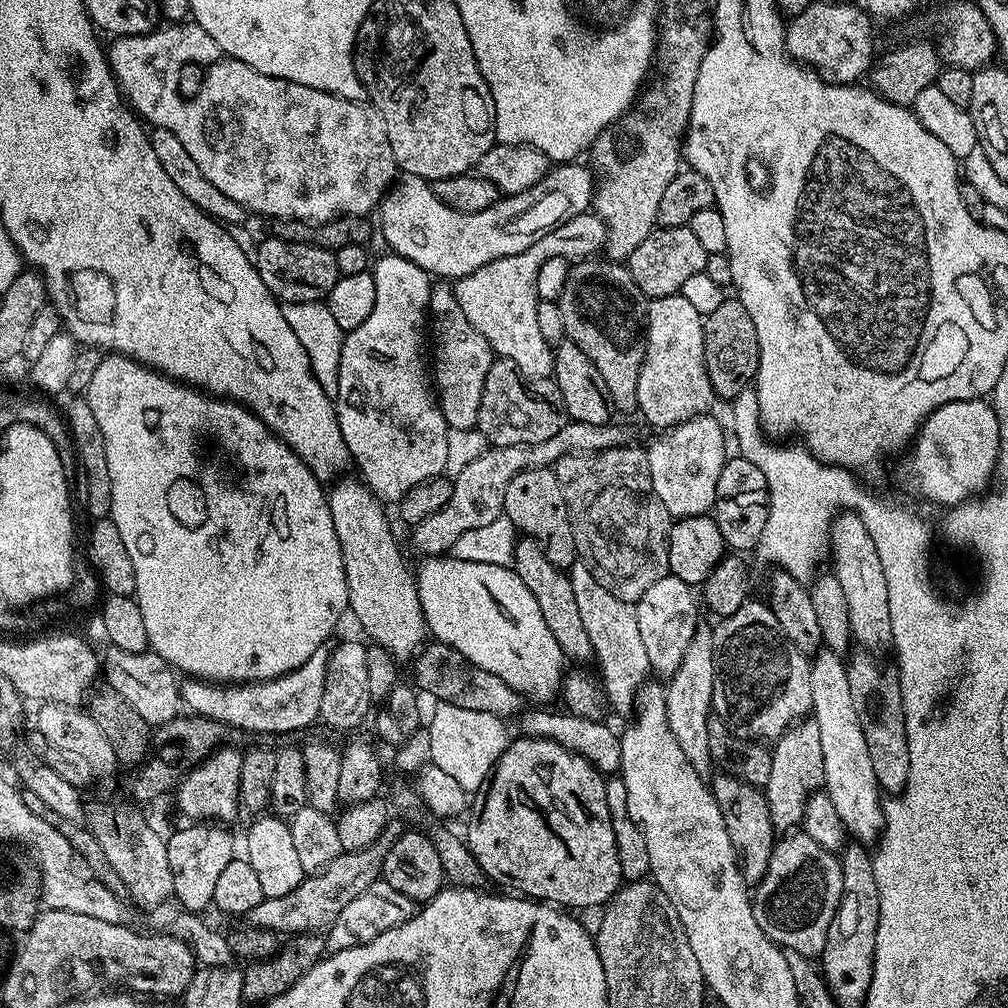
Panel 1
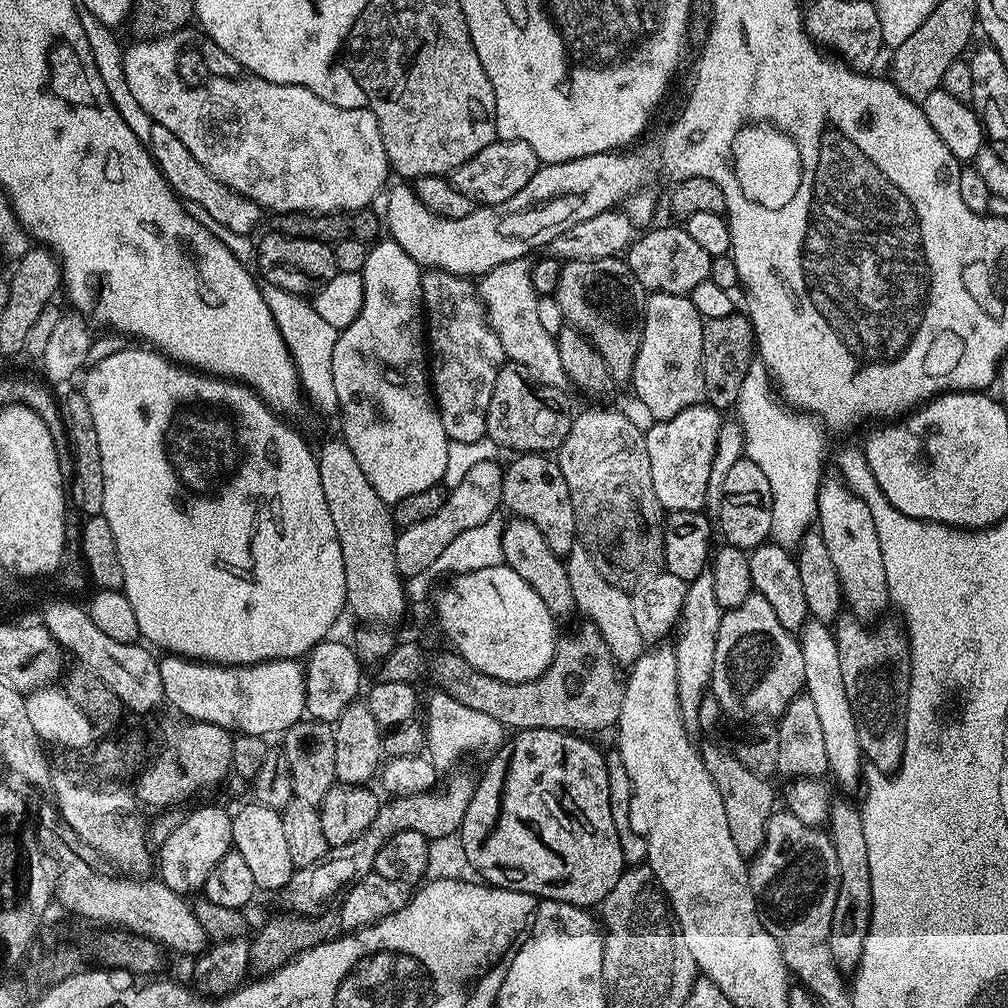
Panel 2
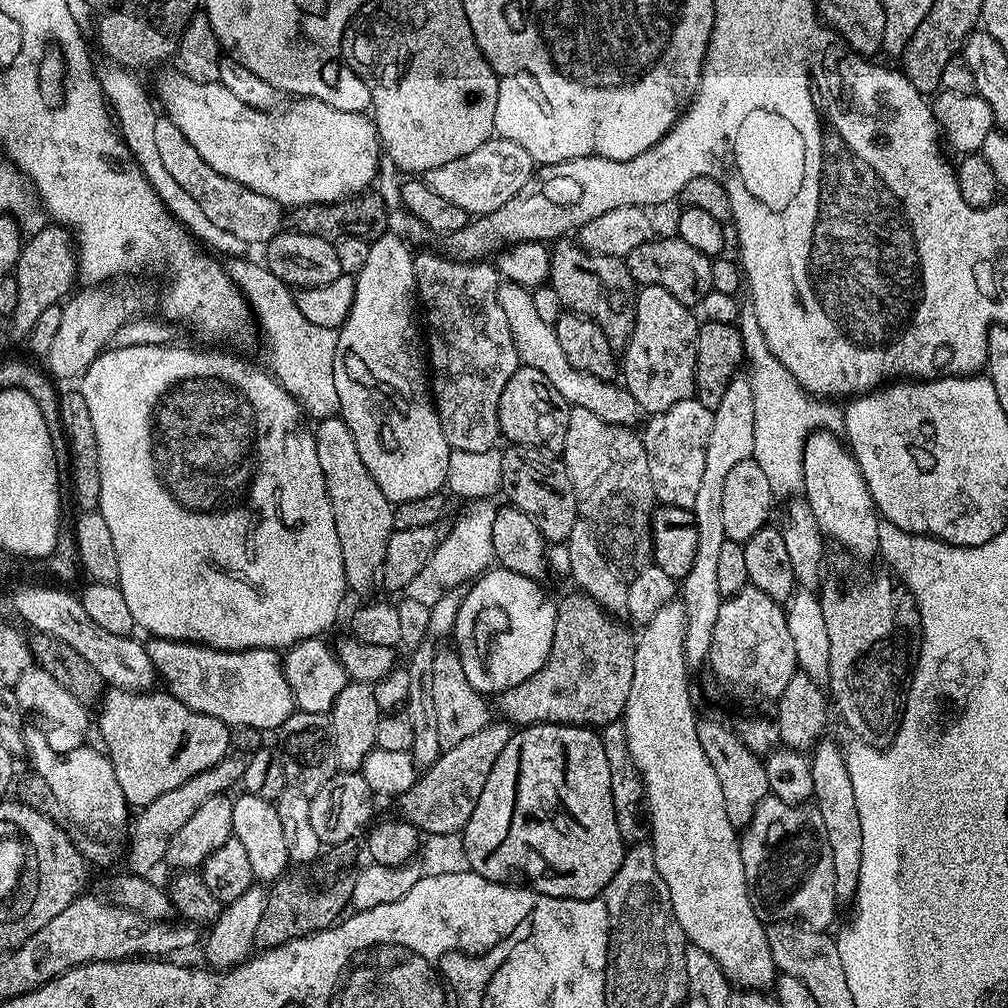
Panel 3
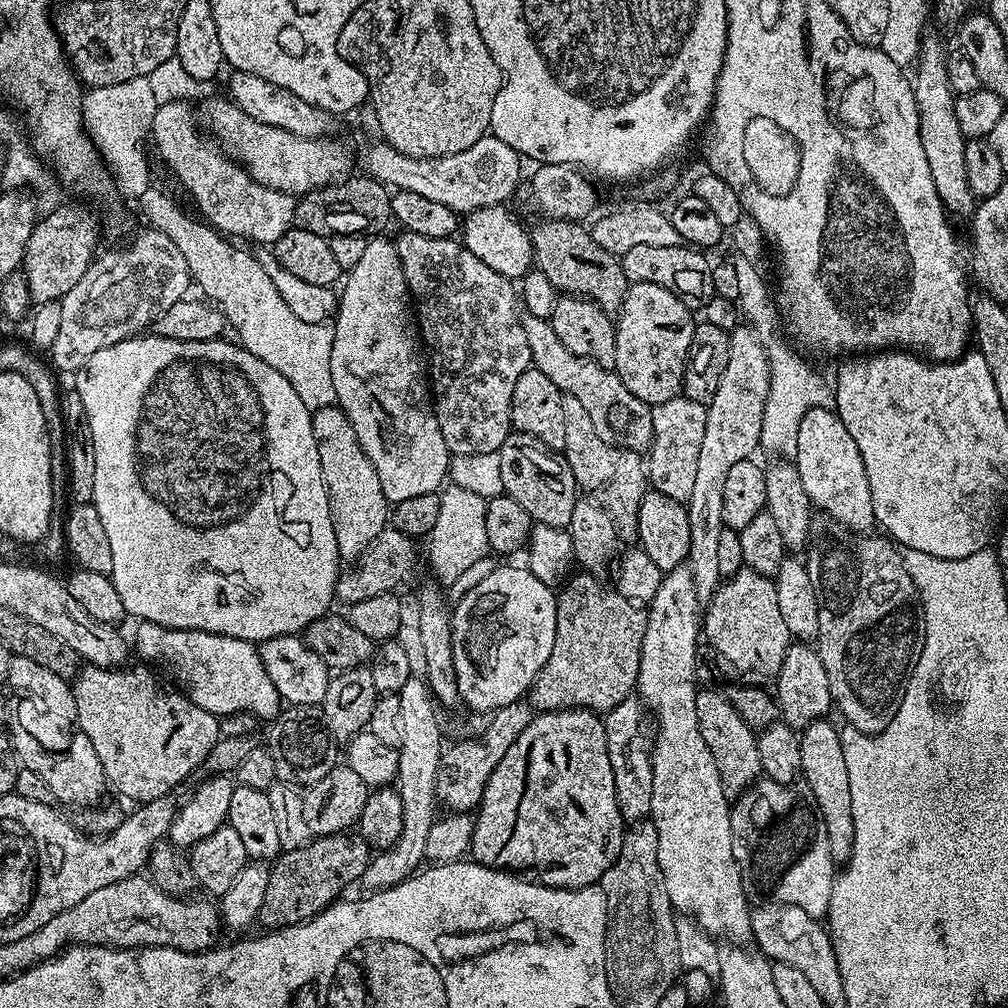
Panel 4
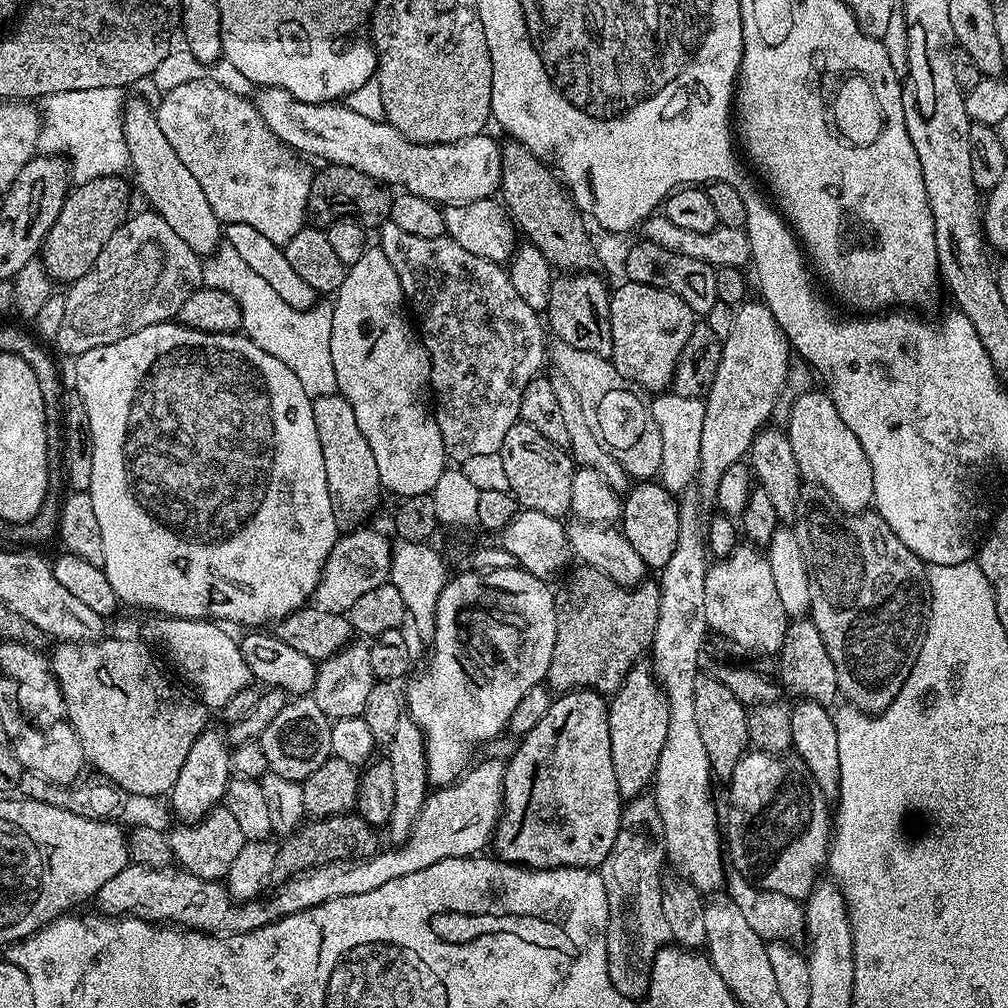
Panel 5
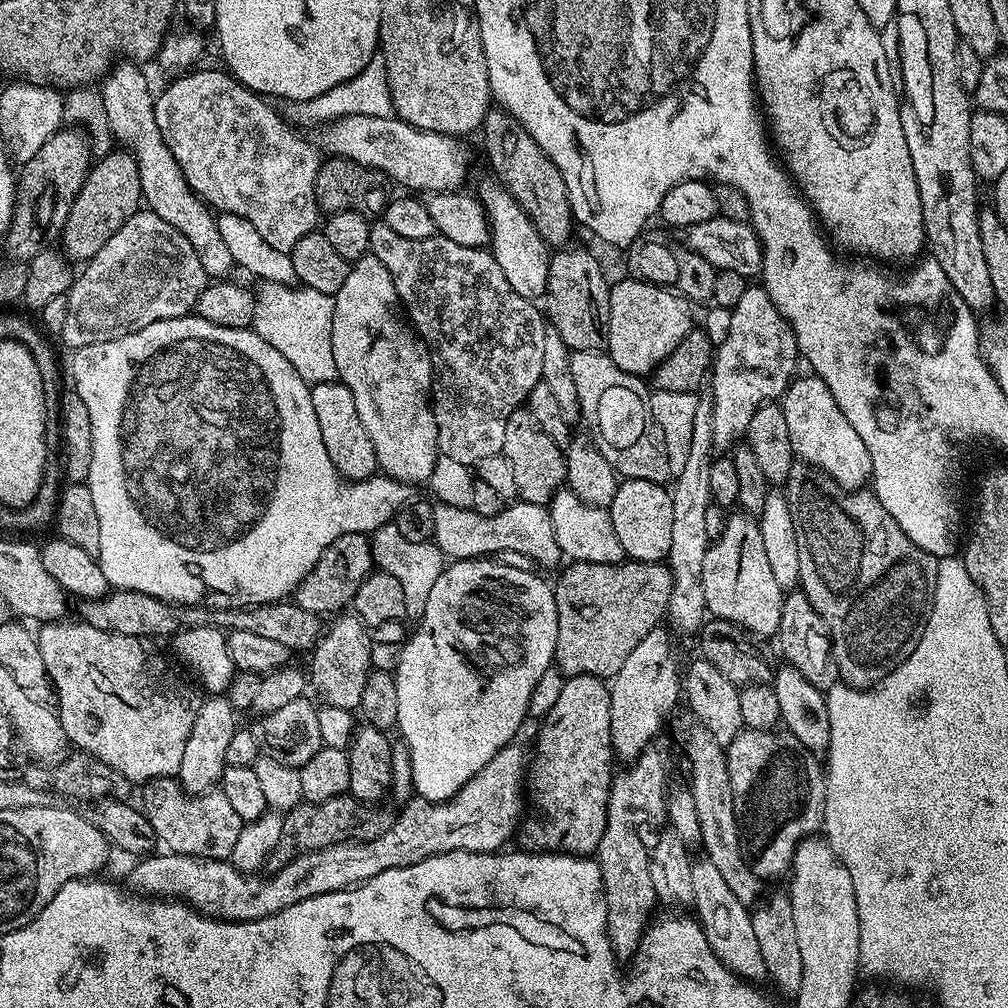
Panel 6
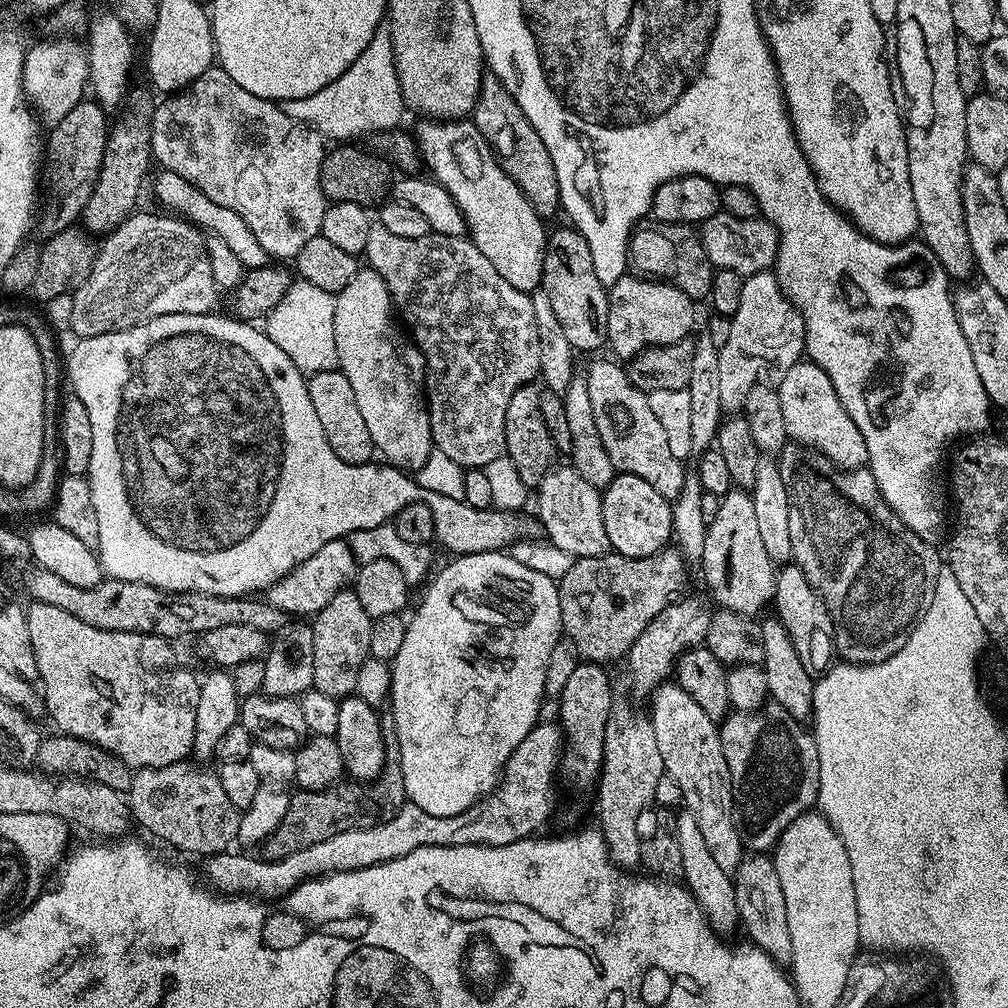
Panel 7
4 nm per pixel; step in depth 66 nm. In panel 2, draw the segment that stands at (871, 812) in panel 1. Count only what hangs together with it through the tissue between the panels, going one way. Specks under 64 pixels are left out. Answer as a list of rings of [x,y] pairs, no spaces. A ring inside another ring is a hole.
[[[809,619],[798,632],[802,650],[802,670],[804,671],[804,692],[814,702],[818,719],[822,725],[822,735],[826,741],[828,772],[846,791],[852,792],[862,784],[862,753],[858,746],[858,730],[854,726],[854,714],[842,686],[842,670],[838,663],[836,633],[820,620]]]

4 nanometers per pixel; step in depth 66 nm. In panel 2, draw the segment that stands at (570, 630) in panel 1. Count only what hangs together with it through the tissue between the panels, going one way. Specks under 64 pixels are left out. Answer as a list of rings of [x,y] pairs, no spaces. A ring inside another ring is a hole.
[[[519,518],[509,519],[502,534],[502,554],[504,563],[510,570],[514,570],[514,574],[518,574],[518,578],[522,578],[522,582],[526,582],[526,586],[530,586],[530,590],[534,590],[534,594],[538,594],[538,598],[542,598],[546,610],[550,610],[553,618],[563,622],[568,615],[576,612],[567,563],[556,556],[554,550],[550,550],[550,542],[542,538],[534,522],[526,522]]]

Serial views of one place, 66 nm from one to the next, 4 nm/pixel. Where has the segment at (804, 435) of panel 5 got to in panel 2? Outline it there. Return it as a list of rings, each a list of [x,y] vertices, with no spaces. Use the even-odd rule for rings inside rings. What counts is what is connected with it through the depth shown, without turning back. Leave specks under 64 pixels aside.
[[[825,479],[820,486],[816,515],[820,537],[826,542],[826,550],[830,550],[834,570],[840,579],[840,591],[847,611],[862,621],[875,621],[884,614],[879,612],[890,608],[890,601],[886,562],[882,562],[882,546],[878,546],[878,530],[874,530],[874,518],[870,518],[870,506],[854,495],[843,479]]]

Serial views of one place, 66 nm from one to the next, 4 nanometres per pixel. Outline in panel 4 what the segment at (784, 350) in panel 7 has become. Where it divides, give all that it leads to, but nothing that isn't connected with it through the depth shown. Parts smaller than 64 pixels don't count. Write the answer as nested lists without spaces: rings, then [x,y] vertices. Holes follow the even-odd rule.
[[[747,326],[731,329],[726,370],[722,370],[722,382],[718,382],[718,391],[706,406],[706,434],[702,434],[694,490],[686,501],[690,518],[690,550],[686,562],[692,570],[694,590],[702,602],[711,600],[722,583],[718,572],[717,545],[725,528],[722,493],[726,487],[726,474],[737,462],[749,459],[752,451],[760,448],[762,410],[766,410],[769,390],[770,366],[764,344],[754,338],[752,329]]]

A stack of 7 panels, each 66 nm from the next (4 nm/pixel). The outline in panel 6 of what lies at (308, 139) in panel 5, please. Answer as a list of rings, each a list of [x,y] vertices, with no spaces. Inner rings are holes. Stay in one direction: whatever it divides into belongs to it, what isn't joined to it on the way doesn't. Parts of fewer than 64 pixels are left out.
[[[395,115],[386,118],[370,118],[369,116],[347,116],[323,125],[319,143],[324,143],[323,151],[332,156],[350,158],[362,166],[370,166],[379,172],[385,172],[393,185],[401,184],[401,189],[412,194],[429,192],[454,192],[465,187],[464,179],[468,176],[468,167],[472,164],[472,152],[464,145],[463,139],[455,136],[444,136],[440,132],[427,132],[421,128],[410,126]]]

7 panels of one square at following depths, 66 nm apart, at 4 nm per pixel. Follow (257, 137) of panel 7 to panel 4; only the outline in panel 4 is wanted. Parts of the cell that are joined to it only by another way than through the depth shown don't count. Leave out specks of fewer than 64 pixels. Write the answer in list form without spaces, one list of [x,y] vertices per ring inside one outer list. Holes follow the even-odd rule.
[[[183,100],[159,105],[153,118],[151,143],[156,143],[161,158],[168,163],[169,170],[180,179],[181,184],[192,195],[193,200],[200,207],[199,215],[211,227],[229,238],[239,238],[241,241],[253,240],[256,246],[273,246],[286,234],[288,229],[292,228],[296,200],[287,192],[279,192],[262,186],[246,171],[243,164],[237,164],[215,140],[205,135],[198,123],[197,113],[196,116],[192,113],[191,106],[191,103]]]

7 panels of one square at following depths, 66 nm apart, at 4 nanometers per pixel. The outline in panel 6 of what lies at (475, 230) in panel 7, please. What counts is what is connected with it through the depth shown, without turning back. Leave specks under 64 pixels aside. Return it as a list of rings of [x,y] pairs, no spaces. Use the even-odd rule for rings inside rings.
[[[499,182],[484,184],[478,191],[480,205],[488,214],[490,225],[490,251],[492,257],[502,266],[502,274],[506,274],[506,282],[514,286],[515,292],[522,294],[522,298],[533,302],[539,301],[548,291],[548,262],[550,259],[550,246],[538,234],[534,222],[518,206],[515,198],[509,194],[508,189]]]

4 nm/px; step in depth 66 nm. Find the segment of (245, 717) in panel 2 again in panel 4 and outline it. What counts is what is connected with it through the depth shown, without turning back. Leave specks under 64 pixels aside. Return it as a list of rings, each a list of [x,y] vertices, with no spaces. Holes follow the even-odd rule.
[[[149,620],[139,621],[135,625],[136,628],[136,644],[134,640],[134,648],[140,651],[141,661],[152,662],[148,660],[157,660],[166,671],[172,672],[172,676],[177,680],[175,683],[178,685],[179,691],[185,693],[189,700],[195,702],[198,706],[202,706],[202,710],[206,710],[210,714],[214,714],[216,717],[221,718],[228,715],[238,714],[239,712],[252,712],[253,715],[259,717],[261,721],[268,722],[273,718],[280,715],[282,711],[282,701],[278,690],[274,686],[274,682],[270,680],[270,676],[266,672],[266,666],[260,661],[260,656],[257,652],[257,645],[251,640],[239,640],[238,638],[230,638],[229,636],[223,636],[222,634],[210,634],[209,632],[203,632],[202,630],[178,630],[177,628],[167,628],[166,626],[158,626],[158,622],[150,622]]]

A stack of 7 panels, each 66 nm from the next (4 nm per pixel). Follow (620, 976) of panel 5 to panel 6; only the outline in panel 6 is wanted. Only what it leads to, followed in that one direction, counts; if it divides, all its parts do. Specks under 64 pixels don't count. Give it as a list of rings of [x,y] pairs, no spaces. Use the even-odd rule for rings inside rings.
[[[649,750],[640,755],[625,772],[617,771],[612,781],[610,798],[608,799],[608,817],[606,830],[602,834],[602,842],[598,849],[598,863],[602,882],[604,883],[604,901],[608,907],[608,943],[612,945],[617,957],[635,957],[640,951],[640,939],[650,923],[651,914],[658,908],[658,897],[654,890],[654,882],[650,879],[650,848],[640,837],[639,828],[644,828],[651,822],[652,816],[663,817],[666,812],[666,792],[664,796],[664,760],[655,750]]]

